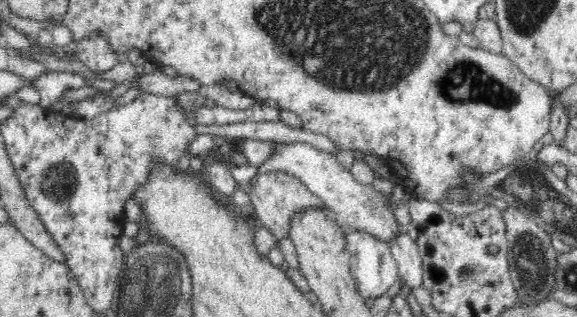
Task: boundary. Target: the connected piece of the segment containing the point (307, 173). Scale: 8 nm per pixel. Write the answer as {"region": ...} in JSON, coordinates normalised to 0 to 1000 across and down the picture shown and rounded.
{"region":[[[484,448],[477,454],[475,479],[447,527],[442,555],[433,568],[435,584],[442,584],[445,558],[459,543],[492,539],[522,568],[532,596],[556,631],[556,650],[563,653],[567,672],[594,719],[615,716],[671,767],[676,767],[692,732],[704,726],[690,710],[681,662],[674,656],[674,637],[702,644],[718,618],[702,584],[683,580],[683,606],[671,625],[650,599],[645,580],[619,571],[605,530],[594,527],[584,498],[570,483],[532,451]]]}

